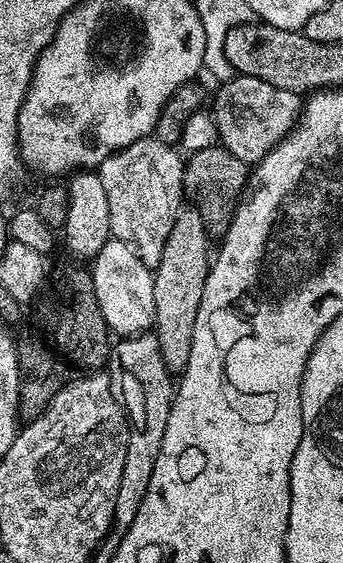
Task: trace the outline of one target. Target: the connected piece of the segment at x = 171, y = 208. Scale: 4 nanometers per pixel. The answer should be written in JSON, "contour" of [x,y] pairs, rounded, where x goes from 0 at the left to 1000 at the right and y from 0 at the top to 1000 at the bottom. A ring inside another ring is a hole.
{"contour":[[[455,243],[411,245],[373,256],[356,266],[318,274],[280,297],[280,307],[303,327],[303,341],[315,348],[315,391],[324,417],[341,428],[373,433],[397,448],[414,467],[440,476],[466,469],[478,433],[490,426],[490,412],[501,412],[507,385],[519,380],[531,352],[531,281],[507,259],[493,259]]]}

